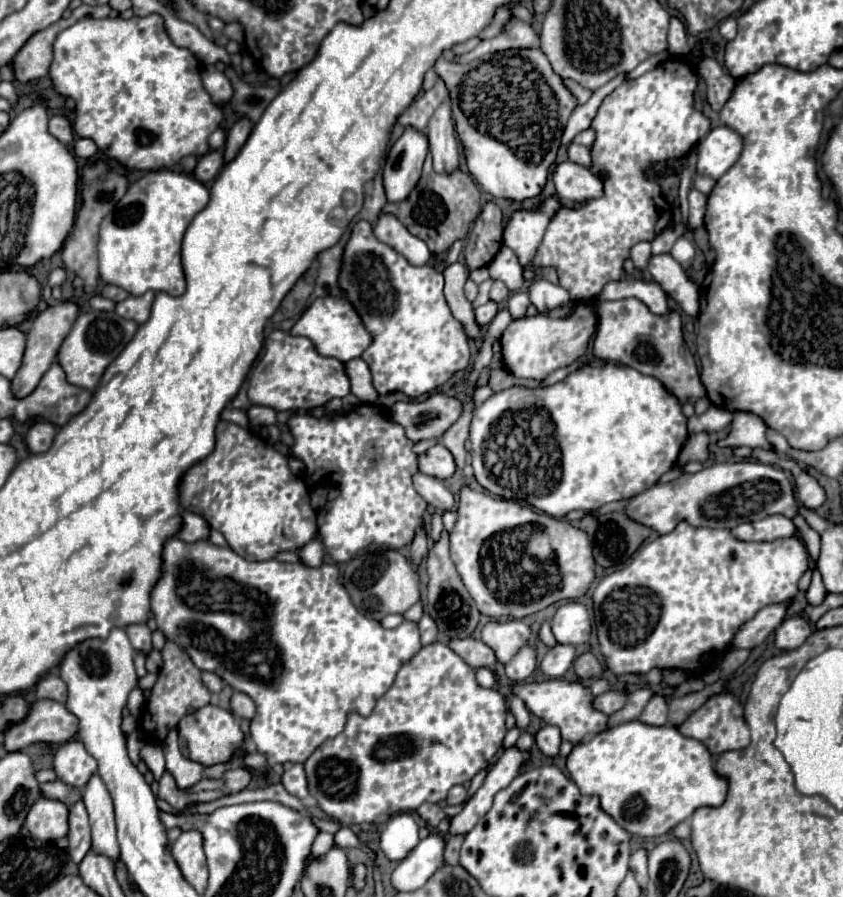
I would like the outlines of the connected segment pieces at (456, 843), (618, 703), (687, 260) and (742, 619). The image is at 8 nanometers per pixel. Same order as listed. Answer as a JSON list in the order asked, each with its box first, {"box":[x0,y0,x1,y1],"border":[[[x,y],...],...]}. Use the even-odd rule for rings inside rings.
[{"box":[444,835,462,865],"border":[[[462,835],[458,837],[448,837],[446,839],[446,849],[444,849],[444,865],[458,865],[458,853],[462,845]]]},{"box":[594,691,628,715],"border":[[[608,691],[608,693],[602,693],[594,699],[594,707],[600,709],[602,713],[606,715],[612,715],[616,711],[620,711],[628,701],[628,693],[622,693],[622,691]]]},{"box":[670,236,696,279],"border":[[[686,236],[680,237],[671,249],[670,254],[685,270],[686,275],[690,279],[688,274],[688,267],[690,267],[694,261],[696,248],[692,240]]]},{"box":[594,521,810,673],"border":[[[682,521],[674,531],[644,545],[632,563],[606,575],[594,591],[594,617],[598,627],[600,651],[612,673],[648,673],[652,667],[680,667],[696,673],[700,657],[720,653],[732,641],[736,629],[752,619],[762,607],[784,603],[798,593],[798,579],[808,569],[810,555],[798,537],[776,539],[770,543],[740,541],[726,529],[690,527]]]}]

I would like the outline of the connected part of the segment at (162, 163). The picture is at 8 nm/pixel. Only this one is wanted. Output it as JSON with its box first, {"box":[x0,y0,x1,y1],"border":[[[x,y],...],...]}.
{"box":[50,13,222,171],"border":[[[152,13],[152,15],[146,15],[146,17],[136,17],[134,15],[130,19],[122,19],[122,17],[92,19],[90,17],[90,19],[80,19],[72,27],[64,29],[62,33],[58,33],[58,37],[54,41],[54,59],[52,59],[52,65],[50,65],[50,79],[52,79],[54,89],[56,89],[58,95],[70,97],[76,103],[76,109],[74,109],[74,133],[76,133],[76,137],[94,141],[96,147],[100,149],[100,153],[106,159],[118,161],[128,171],[156,171],[156,169],[172,167],[176,163],[180,163],[188,155],[202,157],[202,155],[206,155],[206,151],[210,151],[208,137],[220,127],[222,109],[216,103],[212,103],[210,95],[206,93],[206,89],[202,85],[200,71],[202,71],[202,65],[196,61],[196,57],[188,49],[174,45],[168,31],[166,31],[166,27],[164,27],[164,19],[158,13]]]}

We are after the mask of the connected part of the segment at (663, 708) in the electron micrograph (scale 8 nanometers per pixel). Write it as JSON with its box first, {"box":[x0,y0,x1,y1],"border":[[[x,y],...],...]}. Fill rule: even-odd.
{"box":[640,695,668,725],"border":[[[654,695],[644,713],[640,715],[640,721],[642,723],[648,723],[648,725],[666,725],[668,723],[668,705],[666,705],[666,697],[662,695]]]}

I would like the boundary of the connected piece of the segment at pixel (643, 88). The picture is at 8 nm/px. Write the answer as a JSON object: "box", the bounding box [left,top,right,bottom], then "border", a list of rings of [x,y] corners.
{"box":[526,57,710,301],"border":[[[672,57],[642,77],[624,81],[604,97],[590,125],[596,133],[590,149],[594,159],[590,171],[602,175],[604,193],[598,199],[588,199],[578,209],[562,207],[554,215],[536,257],[526,267],[526,281],[536,279],[536,269],[552,267],[558,273],[560,287],[570,291],[572,301],[598,299],[606,283],[622,279],[630,247],[640,241],[652,243],[672,223],[672,209],[660,185],[648,179],[646,171],[660,161],[688,155],[708,135],[710,119],[694,109],[696,81],[688,61]]]}

